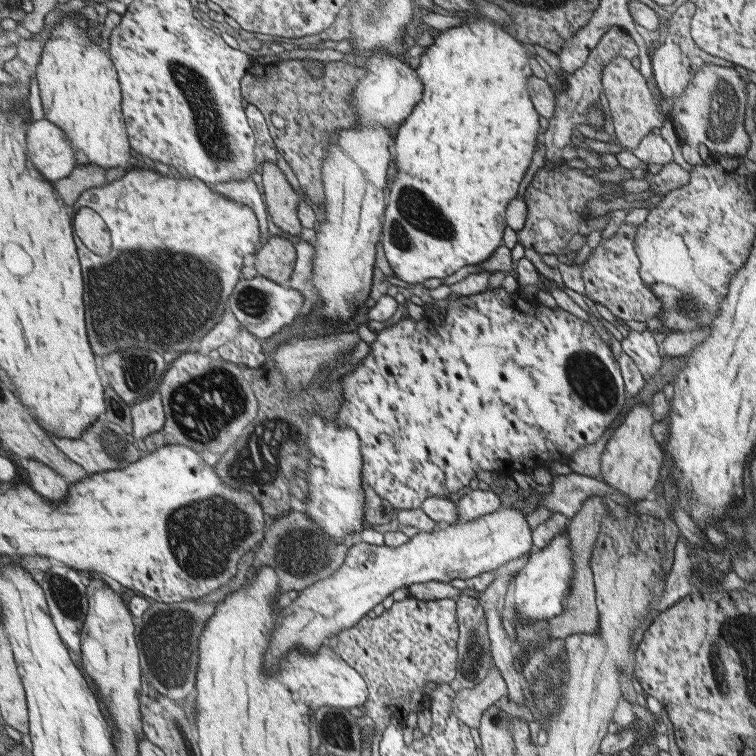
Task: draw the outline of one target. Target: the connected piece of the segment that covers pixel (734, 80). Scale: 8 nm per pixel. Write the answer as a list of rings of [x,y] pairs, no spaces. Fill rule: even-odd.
[[[705,64],[694,75],[685,93],[670,101],[674,106],[669,118],[680,140],[688,144],[705,144],[713,153],[745,156],[751,145],[751,138],[743,125],[748,98],[746,84],[735,68]]]

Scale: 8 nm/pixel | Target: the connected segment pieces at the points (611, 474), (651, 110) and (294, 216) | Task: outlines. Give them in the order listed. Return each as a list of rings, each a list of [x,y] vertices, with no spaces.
[[[641,402],[625,417],[624,423],[616,429],[601,454],[600,474],[596,478],[617,488],[634,502],[646,498],[648,492],[654,490],[656,484],[660,484],[658,478],[660,478],[660,469],[665,464],[666,452],[654,438],[653,424],[656,420],[650,412],[650,407]]]
[[[615,56],[612,62],[608,62],[603,70],[602,84],[603,94],[605,94],[608,108],[611,110],[617,139],[624,149],[632,151],[637,148],[639,142],[650,134],[652,128],[660,128],[662,124],[665,124],[664,116],[656,108],[656,102],[648,88],[648,81],[630,64],[630,59]]]
[[[265,163],[262,173],[271,217],[282,230],[300,235],[304,232],[299,209],[303,198],[290,184],[286,172],[274,163]]]

